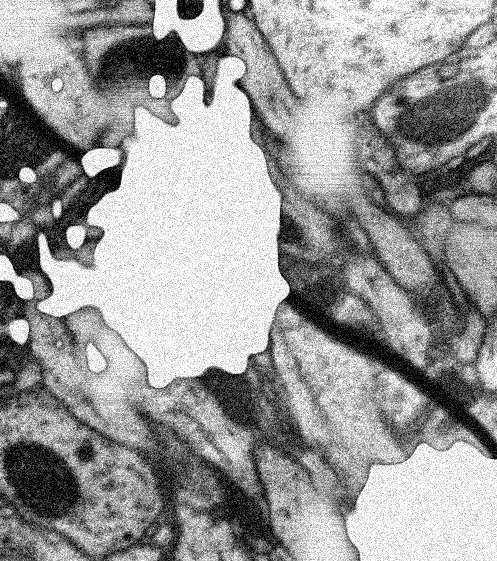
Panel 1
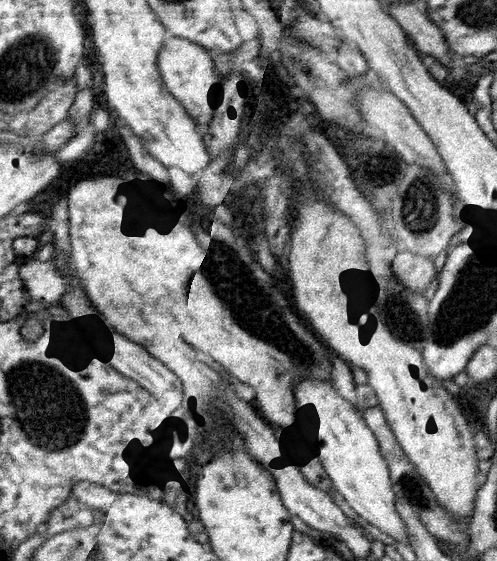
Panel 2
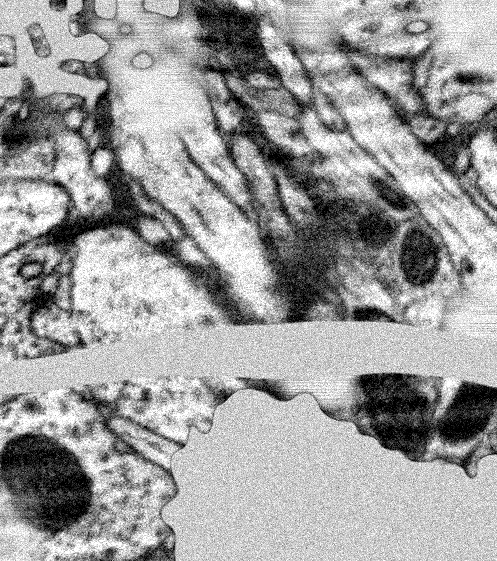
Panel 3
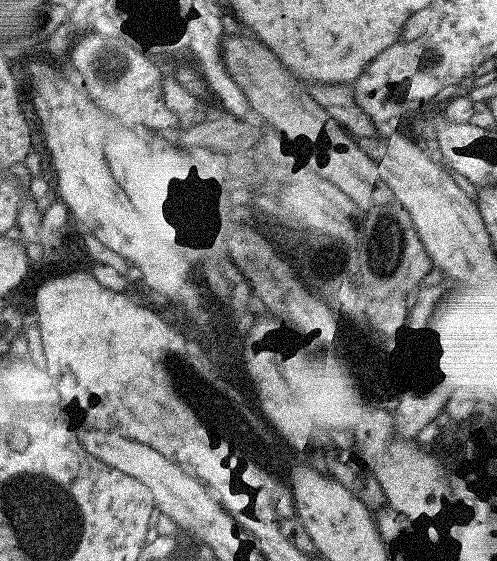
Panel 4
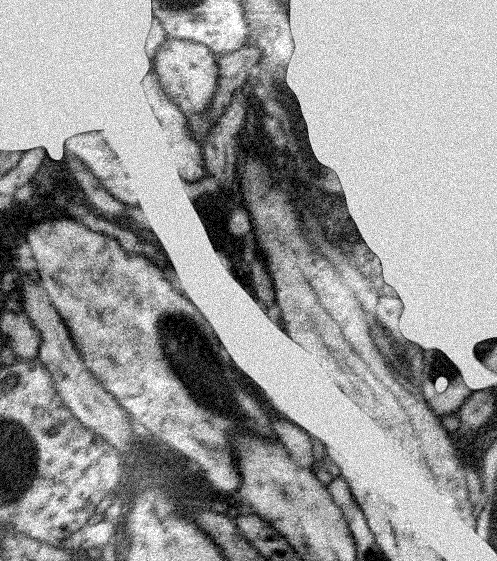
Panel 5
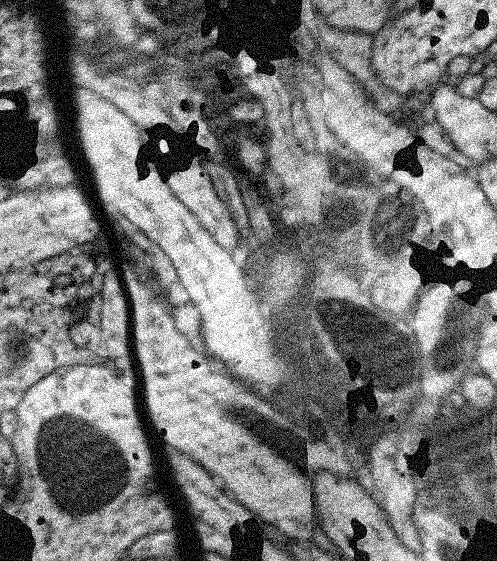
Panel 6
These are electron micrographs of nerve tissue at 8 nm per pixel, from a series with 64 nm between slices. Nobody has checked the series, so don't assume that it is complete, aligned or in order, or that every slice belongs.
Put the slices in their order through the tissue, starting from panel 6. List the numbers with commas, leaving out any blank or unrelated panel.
6, 3, 4, 2, 5, 1

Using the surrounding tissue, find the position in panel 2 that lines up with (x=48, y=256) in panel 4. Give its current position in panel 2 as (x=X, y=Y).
(x=87, y=160)

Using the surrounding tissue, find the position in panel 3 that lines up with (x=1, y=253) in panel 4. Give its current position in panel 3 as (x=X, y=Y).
(x=37, y=198)

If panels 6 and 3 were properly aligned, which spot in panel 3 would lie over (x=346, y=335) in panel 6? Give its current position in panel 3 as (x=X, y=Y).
(x=379, y=399)

